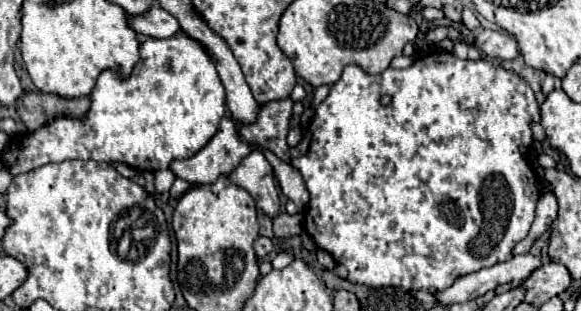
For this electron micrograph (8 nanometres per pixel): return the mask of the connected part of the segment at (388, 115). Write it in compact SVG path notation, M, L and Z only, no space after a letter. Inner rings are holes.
M437 51L417 59L407 69L389 67L379 77L365 73L357 65L349 65L345 67L343 77L335 85L331 85L327 99L315 109L315 117L309 125L309 137L301 139L297 147L291 147L289 163L301 173L309 191L305 229L321 249L331 253L333 259L349 271L347 279L351 283L361 283L367 287L403 287L437 293L451 287L453 281L463 275L509 261L513 257L513 247L527 237L539 201L537 175L533 171L533 133L529 125L531 121L539 121L539 103L533 95L533 89L519 75L505 71L503 67L495 67L487 59L461 61L453 53ZM385 93L391 95L391 103L387 107L379 103Z

